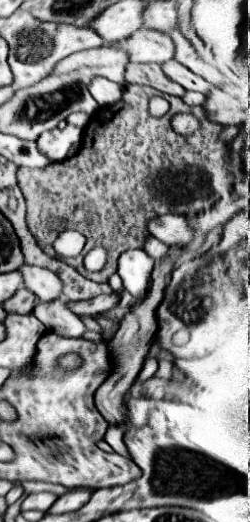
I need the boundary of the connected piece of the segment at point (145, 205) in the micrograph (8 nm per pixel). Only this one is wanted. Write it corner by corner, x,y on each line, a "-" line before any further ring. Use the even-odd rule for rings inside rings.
128,85
118,103
100,107
94,113
94,117
90,119
90,123
86,127
86,143
80,145
76,155
72,155
64,161
58,161
54,165
48,165
46,169
40,169
40,171
18,169
18,183
20,183
20,189
28,203
26,221
28,221
30,231
34,233
38,245
50,257
58,257
56,251
52,249
52,243
58,237
58,231
50,231
46,227
46,221
50,215
66,217
68,229
80,231
88,241
86,241
84,253
80,253
80,257
72,257
72,259
64,259
64,261
68,265
72,265
80,275
84,275
86,279
96,281
96,283
106,283
110,279
110,275
116,273
118,257
122,251
142,249
146,237
150,235
148,223
154,217
166,215
166,213
180,213
180,215
194,217
198,213
204,213
206,209
210,209
214,205
212,203
212,188
215,198
219,199
217,190
230,190
234,183
232,175
227,170
228,145
222,143
222,139
220,139
222,125
212,123
206,117
206,111
202,109
202,127
194,135
188,135
188,137
178,135
170,127
170,117
174,113
178,113
180,109
198,109
198,107
186,105
180,97
162,95
166,101
170,101
170,111
164,117
156,119
148,113
148,99
154,95
162,95
162,93
158,93
156,89
150,89
150,87
142,87
142,85
-
94,245
102,245
108,251
108,263
106,263
104,271
88,273
82,265
82,259
84,259
86,251
90,251

